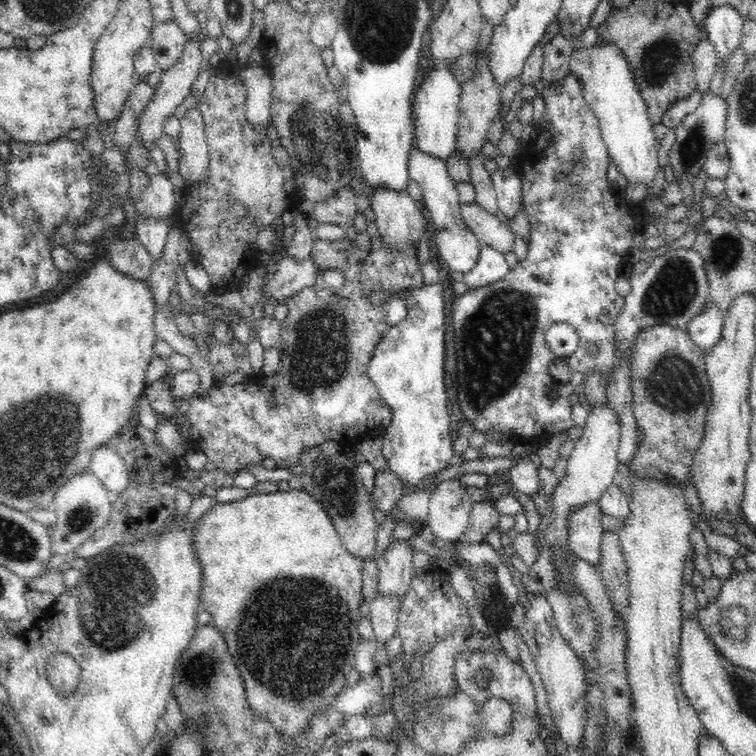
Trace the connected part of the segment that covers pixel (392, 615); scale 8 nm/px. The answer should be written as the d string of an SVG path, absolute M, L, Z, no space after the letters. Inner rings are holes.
M386 595L376 596L372 600L369 617L373 626L373 636L376 636L376 643L386 644L394 636L394 632L399 627L401 602L402 599L398 599L398 597L388 597Z

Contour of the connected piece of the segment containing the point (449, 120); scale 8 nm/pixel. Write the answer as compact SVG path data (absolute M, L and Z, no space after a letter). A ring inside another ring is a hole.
M438 63L424 74L420 87L413 94L413 128L418 148L432 157L446 161L453 156L460 117L461 84L456 81L448 63Z

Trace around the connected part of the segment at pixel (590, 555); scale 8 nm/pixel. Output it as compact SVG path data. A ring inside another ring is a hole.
M588 502L568 514L568 545L578 559L596 566L600 562L602 535L605 533L600 517L601 508Z

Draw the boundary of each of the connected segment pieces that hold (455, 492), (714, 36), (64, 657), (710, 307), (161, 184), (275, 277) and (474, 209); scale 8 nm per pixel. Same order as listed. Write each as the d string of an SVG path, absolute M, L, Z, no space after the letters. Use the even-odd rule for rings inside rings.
M448 479L436 486L430 494L426 520L435 538L440 538L448 545L458 541L468 526L473 504L457 479Z
M711 6L703 20L707 39L717 50L718 59L724 63L741 44L744 19L732 6Z
M54 654L45 666L50 685L67 697L72 695L80 682L80 667L69 654Z
M712 301L706 303L700 314L696 314L686 327L687 334L694 345L709 353L722 339L724 318L724 312L720 311L718 305Z
M158 173L151 177L133 207L133 212L144 218L167 219L172 215L176 197L172 183L164 175Z
M287 254L287 257L278 261L276 270L263 278L261 294L283 302L286 298L298 294L300 290L314 286L316 273L317 266L313 261L313 254L306 260L295 260Z
M478 203L460 204L462 220L474 232L478 242L508 254L514 250L516 234L506 222L486 212Z

